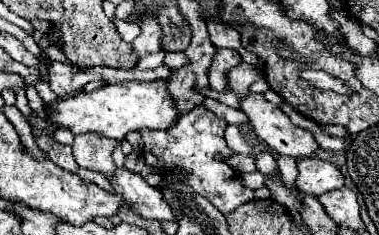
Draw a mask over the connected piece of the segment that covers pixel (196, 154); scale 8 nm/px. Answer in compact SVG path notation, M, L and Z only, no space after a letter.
M197 105L189 113L181 115L181 119L165 131L153 131L153 129L141 131L141 137L145 141L143 145L145 163L155 167L157 171L165 171L171 165L191 171L187 185L191 185L195 193L207 197L223 215L227 215L239 205L253 201L253 191L239 181L237 173L225 161L213 159L215 153L221 153L223 157L233 155L233 151L227 147L223 137L225 129L227 129L227 123L223 119L217 119L217 115L209 111L205 105Z

